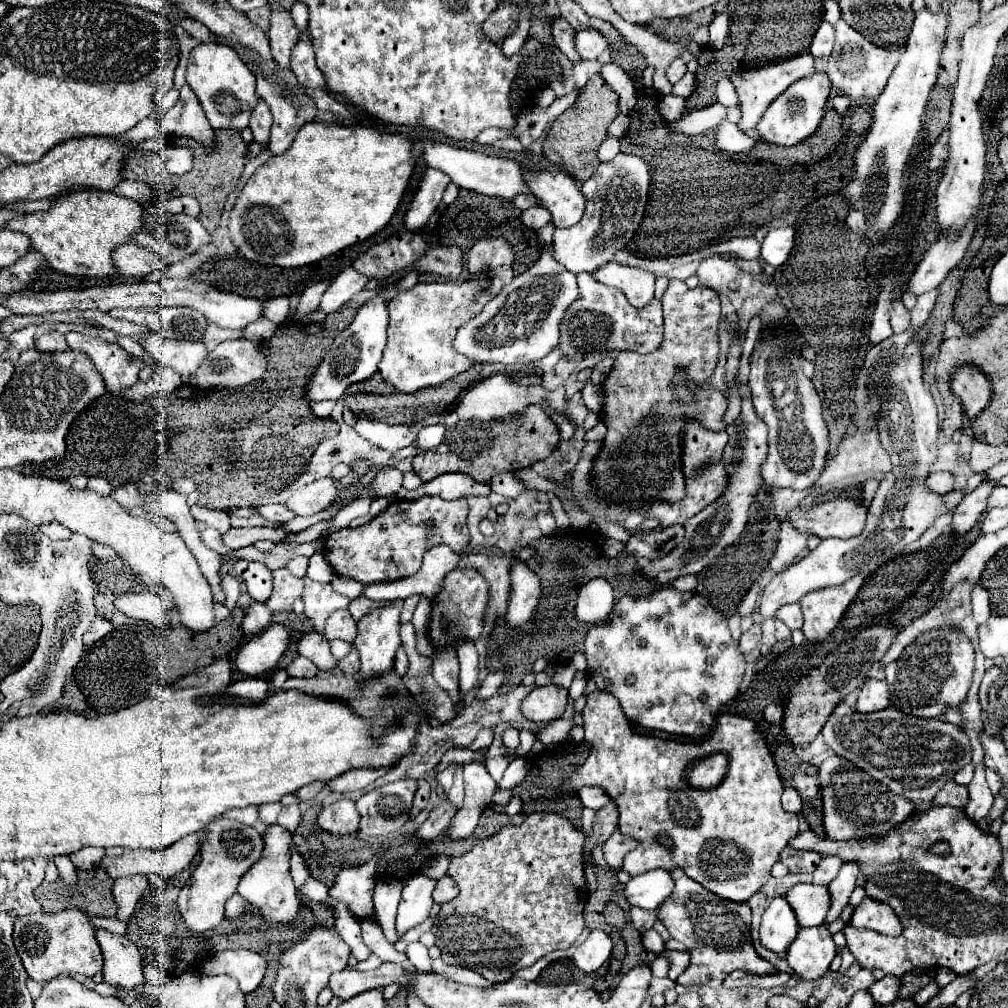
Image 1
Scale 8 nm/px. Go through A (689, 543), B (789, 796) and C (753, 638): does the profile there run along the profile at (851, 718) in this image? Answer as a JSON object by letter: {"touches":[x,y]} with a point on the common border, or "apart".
{"A":"apart","B":"apart","C":"apart"}

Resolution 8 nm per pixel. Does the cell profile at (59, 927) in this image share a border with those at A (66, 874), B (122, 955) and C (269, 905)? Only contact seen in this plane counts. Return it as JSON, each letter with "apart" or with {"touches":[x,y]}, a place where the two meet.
{"A":"apart","B":{"touches":[100,950]},"C":"apart"}

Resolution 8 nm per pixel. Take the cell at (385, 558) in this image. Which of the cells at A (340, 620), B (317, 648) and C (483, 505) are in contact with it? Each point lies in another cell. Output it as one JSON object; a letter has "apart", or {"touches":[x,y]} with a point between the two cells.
{"A":"apart","B":"apart","C":{"touches":[466,524]}}

